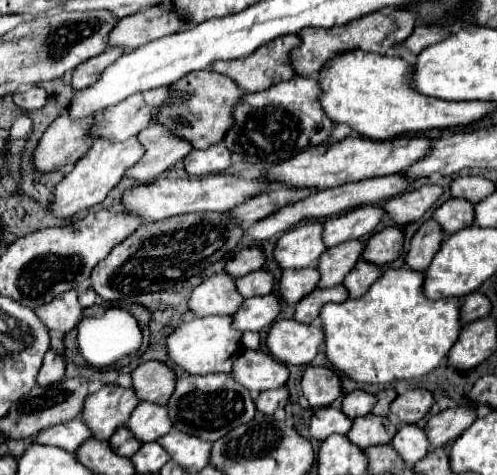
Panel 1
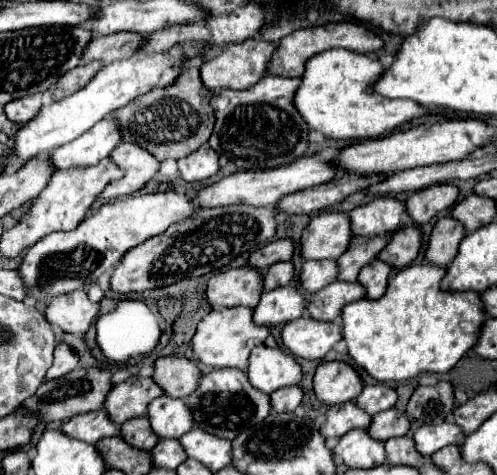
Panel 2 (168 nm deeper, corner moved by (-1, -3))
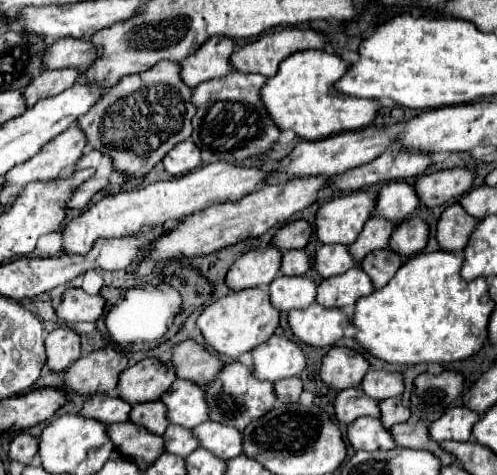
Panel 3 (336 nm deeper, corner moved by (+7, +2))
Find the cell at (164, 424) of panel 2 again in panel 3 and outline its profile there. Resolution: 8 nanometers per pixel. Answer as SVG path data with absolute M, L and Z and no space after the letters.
M176 379L172 387L160 397L168 405L168 423L192 429L208 419L208 405L204 399L204 389L190 381Z

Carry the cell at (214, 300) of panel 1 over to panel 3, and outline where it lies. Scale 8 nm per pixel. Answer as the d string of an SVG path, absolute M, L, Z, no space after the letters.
M256 247L238 257L228 269L224 283L230 291L242 291L250 287L268 287L278 275L282 253L272 247Z

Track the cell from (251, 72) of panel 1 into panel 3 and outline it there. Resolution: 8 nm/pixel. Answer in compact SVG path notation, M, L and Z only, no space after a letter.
M212 37L208 39L194 55L186 57L182 67L182 79L188 87L196 87L202 81L212 77L224 77L232 73L230 57L234 53L234 41L228 37Z

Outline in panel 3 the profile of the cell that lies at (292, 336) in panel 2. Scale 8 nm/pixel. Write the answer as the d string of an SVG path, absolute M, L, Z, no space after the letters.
M312 303L306 309L296 309L288 313L288 325L294 339L312 347L334 345L348 327L350 317L340 309L324 309Z

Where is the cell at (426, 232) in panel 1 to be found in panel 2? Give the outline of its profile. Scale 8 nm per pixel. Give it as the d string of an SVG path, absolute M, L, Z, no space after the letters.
M446 216L438 220L438 224L432 230L428 250L426 250L426 262L432 262L436 266L448 268L458 252L458 246L464 238L466 230L462 222L458 222L452 216Z

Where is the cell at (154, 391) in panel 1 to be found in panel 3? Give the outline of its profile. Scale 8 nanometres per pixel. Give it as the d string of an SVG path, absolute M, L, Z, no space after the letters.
M182 341L174 345L170 363L178 379L188 379L196 385L206 385L208 381L212 381L222 367L222 363L214 355L210 355L194 341Z

